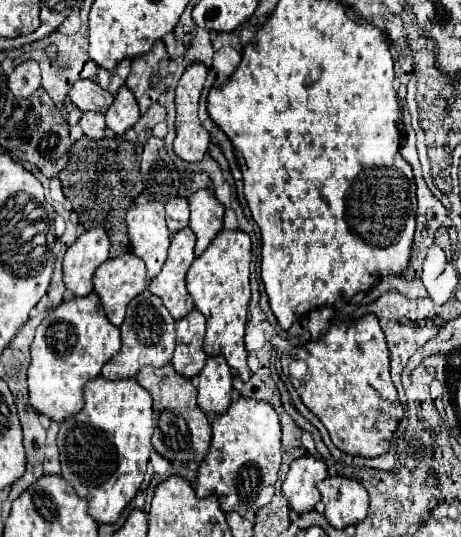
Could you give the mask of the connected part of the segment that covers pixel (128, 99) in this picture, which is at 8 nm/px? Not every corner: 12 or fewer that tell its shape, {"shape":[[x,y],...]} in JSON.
{"shape":[[119,90],[105,124],[121,136],[139,120],[135,96]]}

